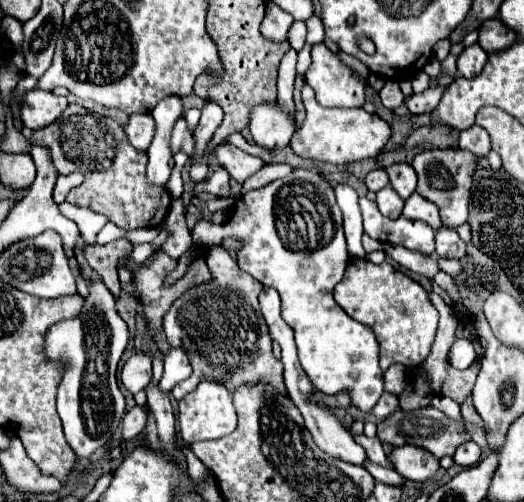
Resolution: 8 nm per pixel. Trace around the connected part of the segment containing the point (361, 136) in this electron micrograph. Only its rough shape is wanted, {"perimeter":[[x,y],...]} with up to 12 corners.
{"perimeter":[[310,85],[290,147],[332,165],[376,157],[390,127],[364,109],[328,109]]}

